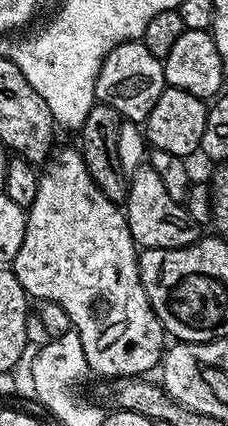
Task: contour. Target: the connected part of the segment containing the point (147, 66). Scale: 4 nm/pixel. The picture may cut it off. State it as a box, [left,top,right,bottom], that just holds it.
[96,41,165,124]

